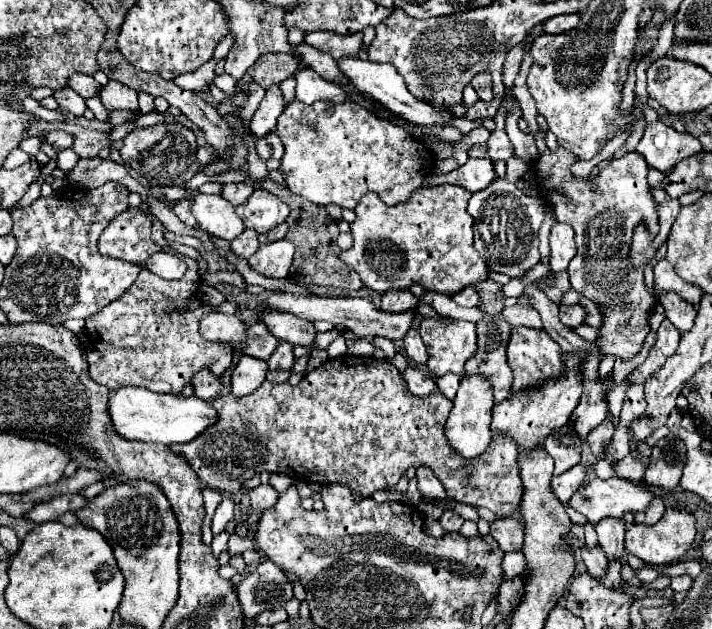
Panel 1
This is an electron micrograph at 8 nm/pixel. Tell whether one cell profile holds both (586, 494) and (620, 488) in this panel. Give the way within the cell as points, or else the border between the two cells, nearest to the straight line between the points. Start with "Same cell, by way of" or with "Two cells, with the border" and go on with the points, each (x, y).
Same cell, by way of (603, 490)

